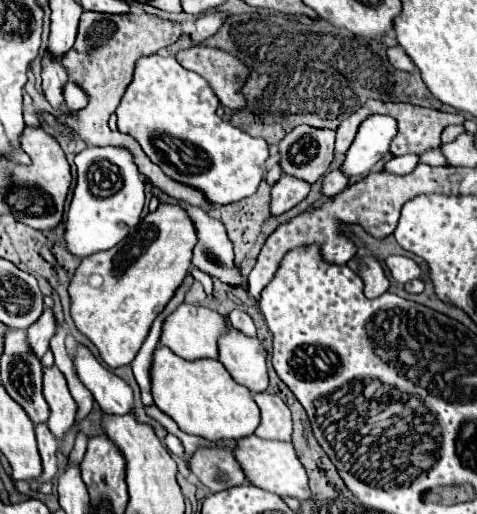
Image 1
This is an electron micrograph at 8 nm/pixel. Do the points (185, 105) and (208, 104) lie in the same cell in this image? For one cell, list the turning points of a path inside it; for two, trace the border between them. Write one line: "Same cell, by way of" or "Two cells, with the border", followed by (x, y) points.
Same cell, by way of (196, 107)

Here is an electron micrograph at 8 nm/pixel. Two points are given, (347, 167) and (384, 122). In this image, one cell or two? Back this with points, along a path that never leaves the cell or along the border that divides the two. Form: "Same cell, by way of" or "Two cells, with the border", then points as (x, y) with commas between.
Same cell, by way of (364, 154)

